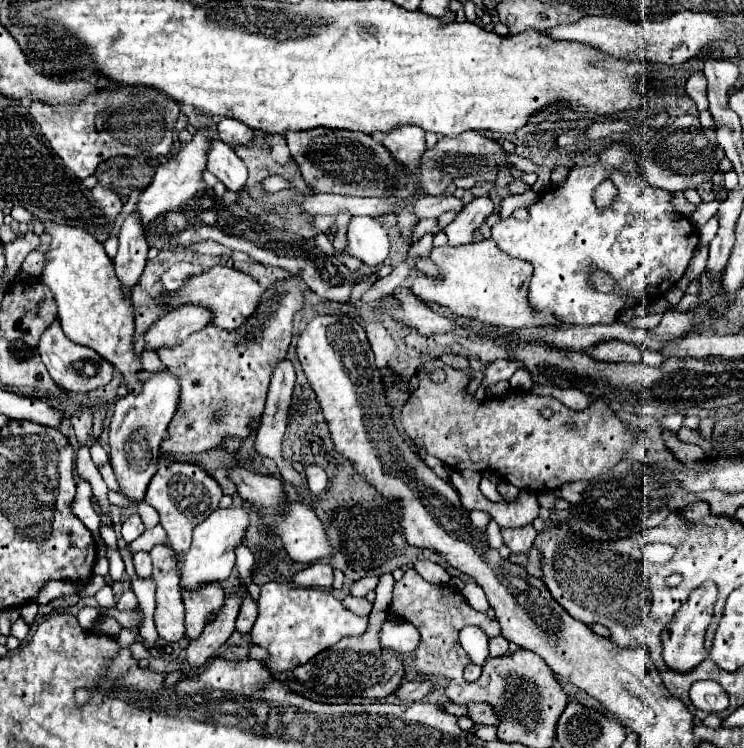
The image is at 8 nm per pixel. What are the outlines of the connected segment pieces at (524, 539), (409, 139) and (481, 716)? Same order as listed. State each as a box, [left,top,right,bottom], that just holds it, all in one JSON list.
[[503,524,537,556],[381,126,425,172],[467,702,497,726]]

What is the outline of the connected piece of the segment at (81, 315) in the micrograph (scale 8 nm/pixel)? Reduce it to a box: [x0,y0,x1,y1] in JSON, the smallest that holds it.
[39,224,141,392]

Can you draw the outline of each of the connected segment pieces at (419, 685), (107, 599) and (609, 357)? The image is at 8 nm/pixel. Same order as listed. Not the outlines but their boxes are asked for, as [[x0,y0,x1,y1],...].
[[393,682,431,702],[95,586,115,608],[591,342,641,364]]

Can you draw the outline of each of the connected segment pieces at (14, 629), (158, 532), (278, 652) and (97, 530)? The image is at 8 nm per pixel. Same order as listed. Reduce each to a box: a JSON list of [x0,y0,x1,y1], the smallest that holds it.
[[11,618,29,642],[128,526,171,555],[251,582,367,670],[71,480,107,556]]

